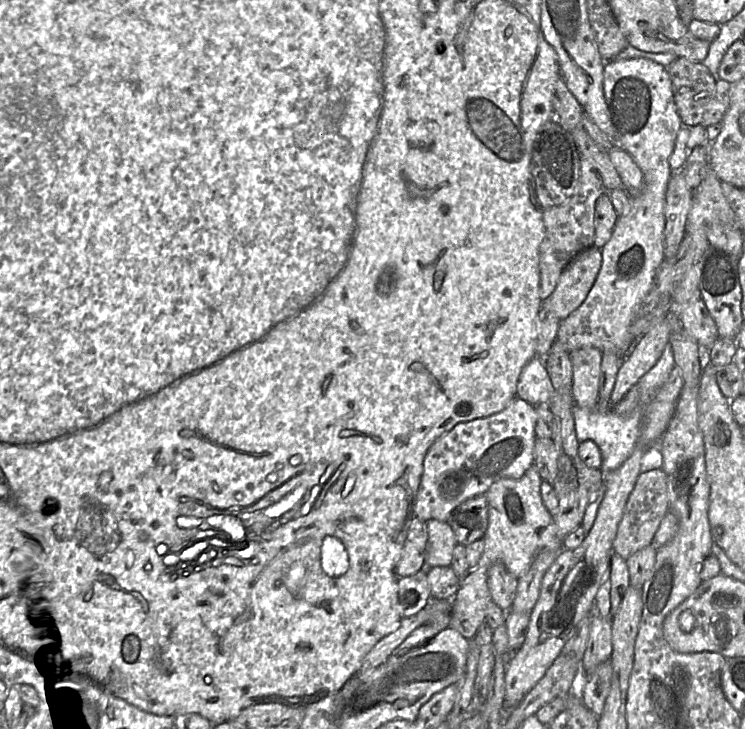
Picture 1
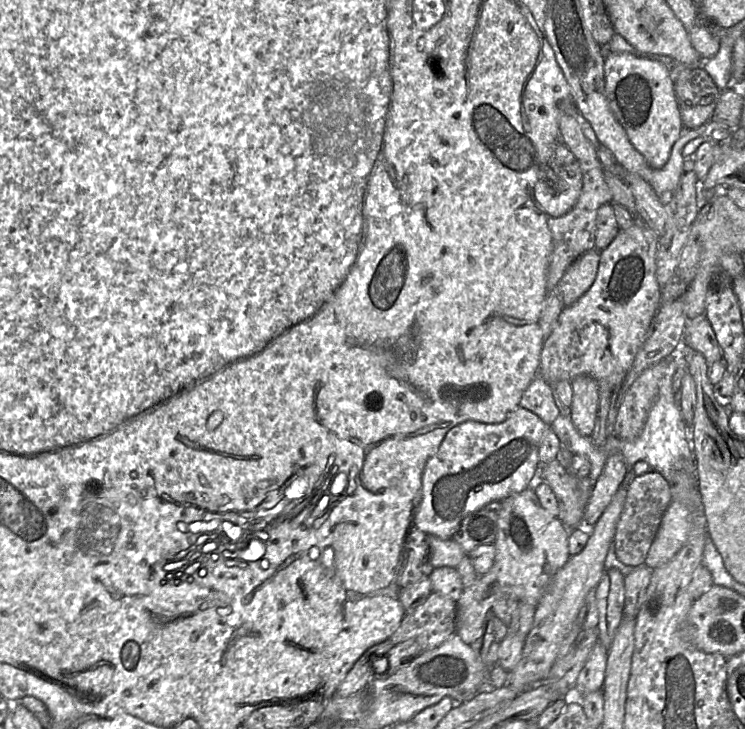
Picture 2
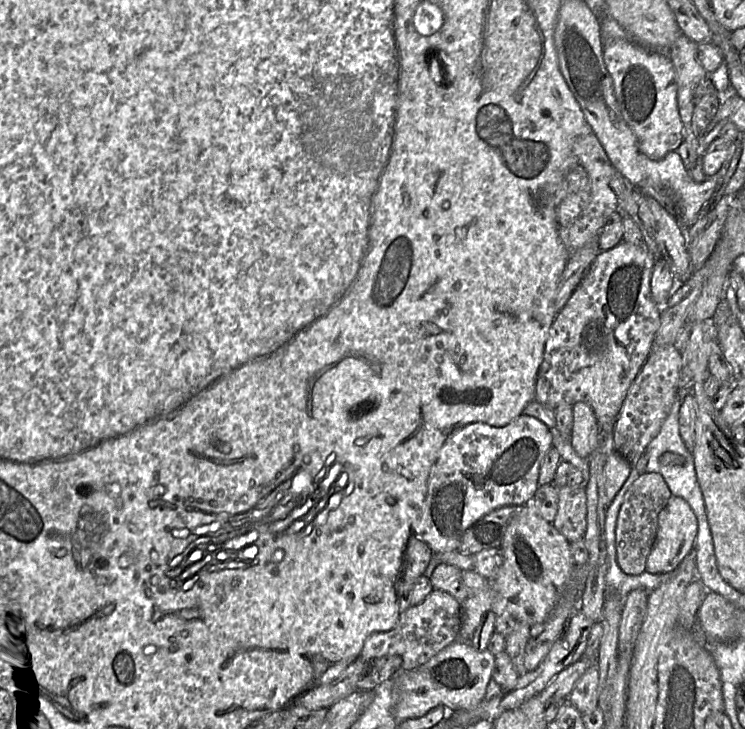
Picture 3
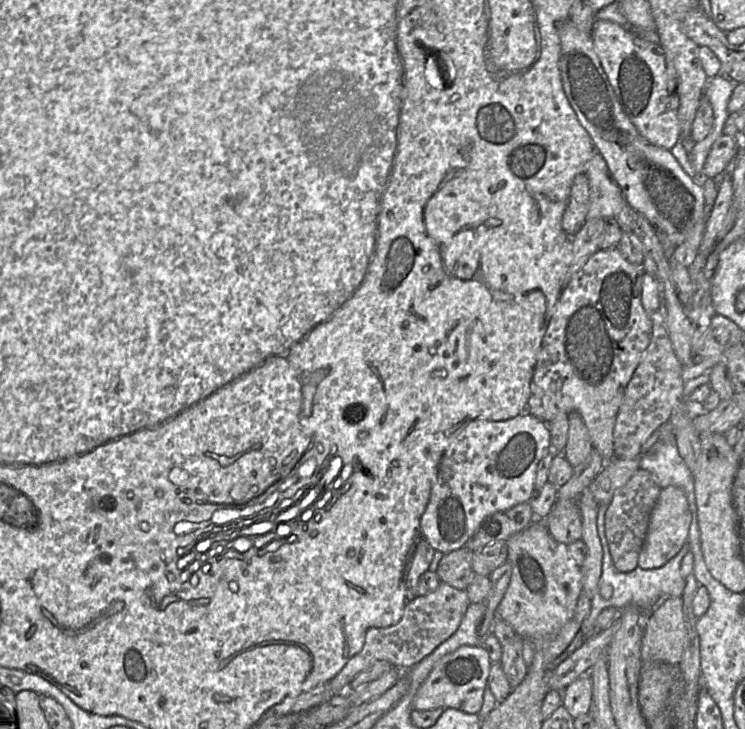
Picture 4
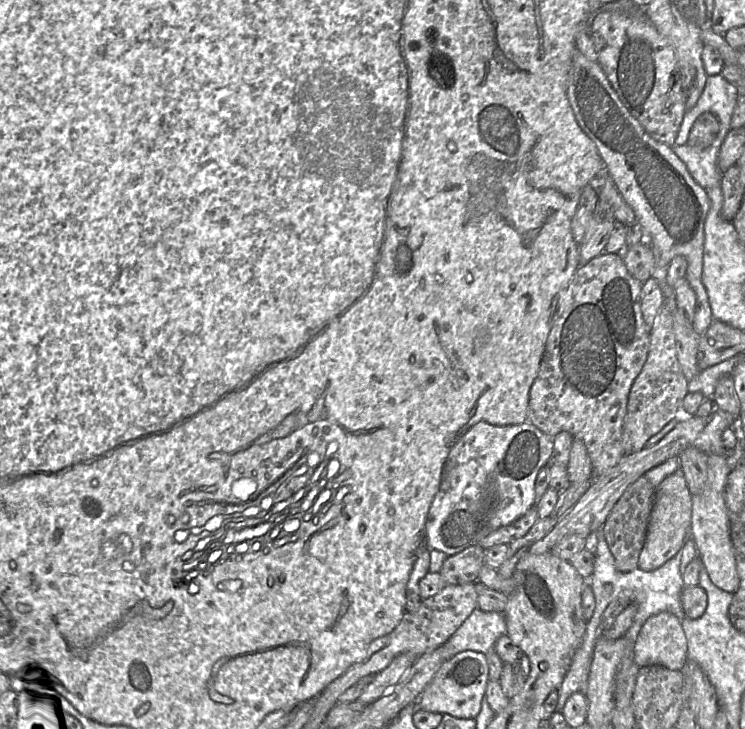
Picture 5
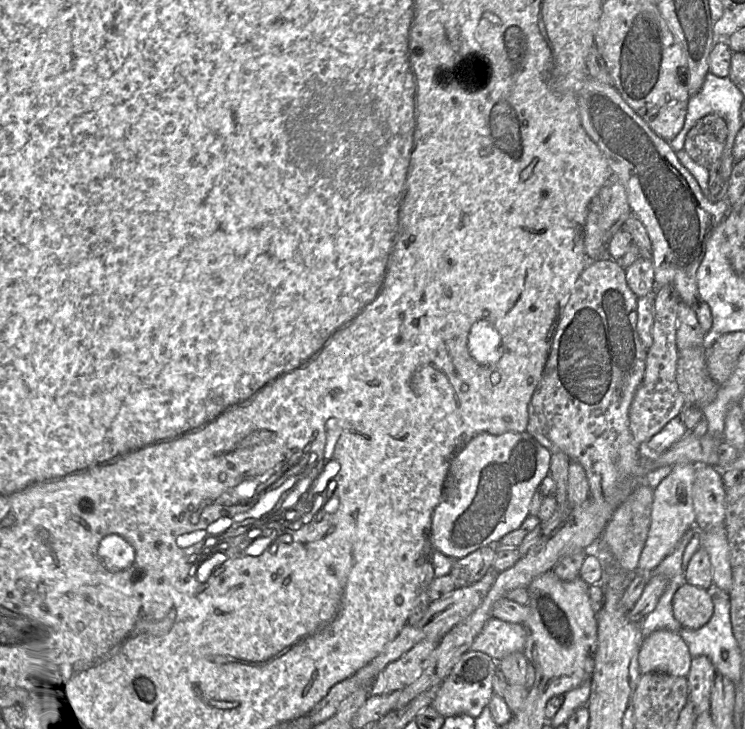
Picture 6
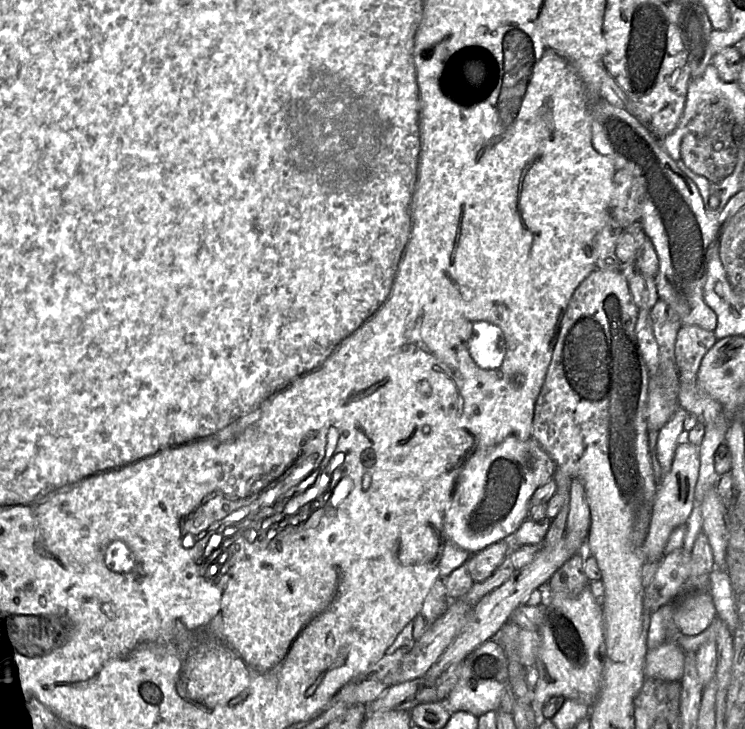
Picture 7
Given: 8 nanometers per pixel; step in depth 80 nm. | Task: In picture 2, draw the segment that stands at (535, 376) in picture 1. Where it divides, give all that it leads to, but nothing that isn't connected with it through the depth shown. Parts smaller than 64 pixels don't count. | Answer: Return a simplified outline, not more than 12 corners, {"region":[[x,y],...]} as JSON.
{"region":[[539,375],[519,406],[549,426],[560,414],[551,386]]}

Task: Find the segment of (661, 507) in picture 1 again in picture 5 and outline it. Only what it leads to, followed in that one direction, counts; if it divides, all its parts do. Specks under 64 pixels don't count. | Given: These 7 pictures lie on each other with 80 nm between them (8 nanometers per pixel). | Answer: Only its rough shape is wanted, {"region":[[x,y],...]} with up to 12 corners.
{"region":[[642,475],[603,525],[617,569],[631,572],[645,543],[656,488]]}

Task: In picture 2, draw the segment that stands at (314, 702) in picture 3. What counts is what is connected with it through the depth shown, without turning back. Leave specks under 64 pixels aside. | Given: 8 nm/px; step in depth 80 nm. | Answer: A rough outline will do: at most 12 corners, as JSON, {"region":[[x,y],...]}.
{"region":[[388,638],[368,648],[334,696],[348,697],[369,685],[373,662],[394,646]]}

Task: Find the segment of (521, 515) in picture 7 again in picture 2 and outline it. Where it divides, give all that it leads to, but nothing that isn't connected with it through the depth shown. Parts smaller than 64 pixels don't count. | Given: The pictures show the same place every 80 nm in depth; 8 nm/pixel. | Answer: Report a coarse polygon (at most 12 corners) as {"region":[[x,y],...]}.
{"region":[[518,406],[451,428],[425,464],[415,527],[533,486],[549,427]]}

